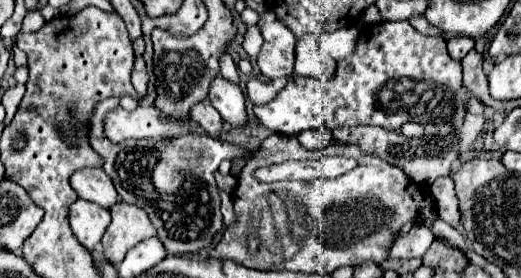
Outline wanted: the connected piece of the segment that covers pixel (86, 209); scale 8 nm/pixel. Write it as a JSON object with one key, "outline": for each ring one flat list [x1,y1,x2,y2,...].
{"outline":[[81,198,73,202,69,210,69,222,71,222,73,234,89,252,101,242,101,236,109,226,109,218,111,216,105,208]]}

